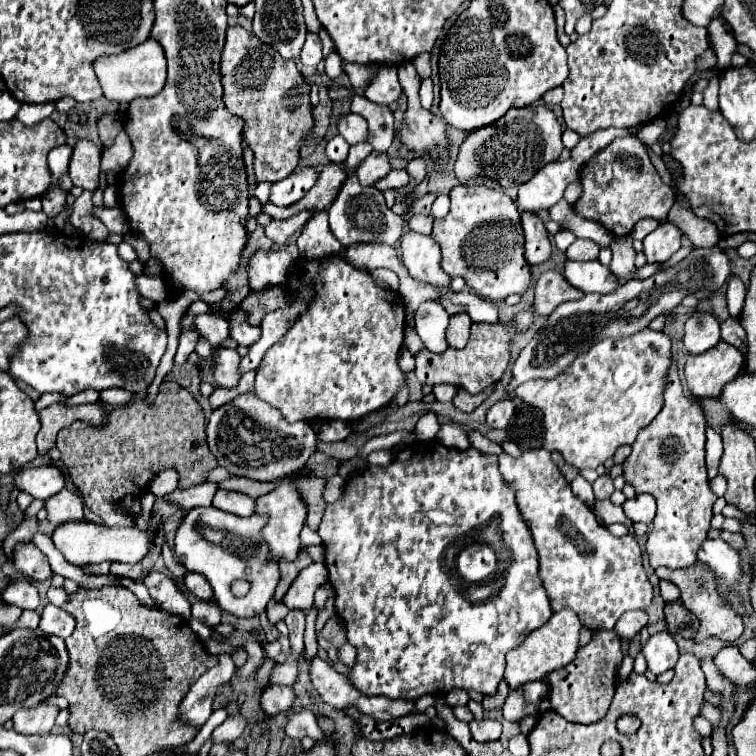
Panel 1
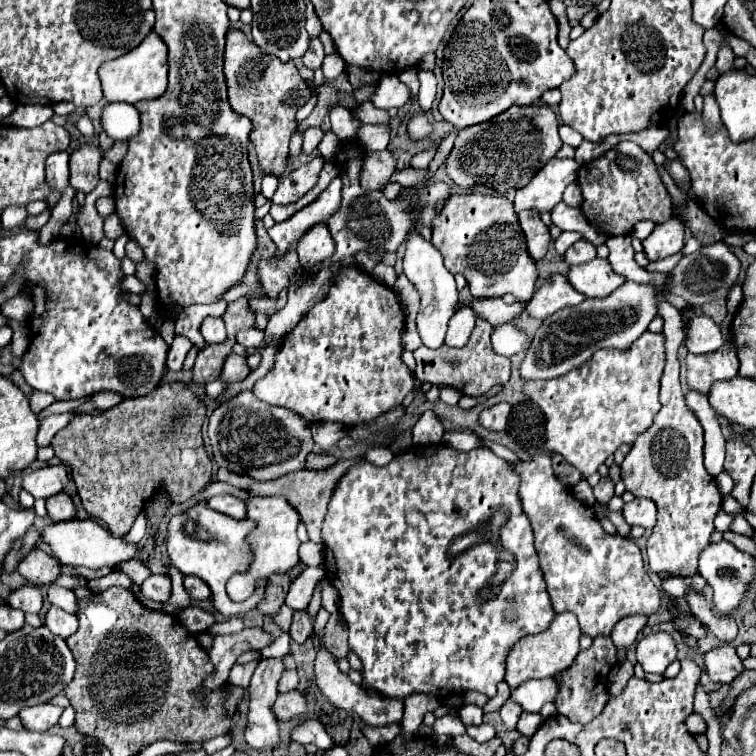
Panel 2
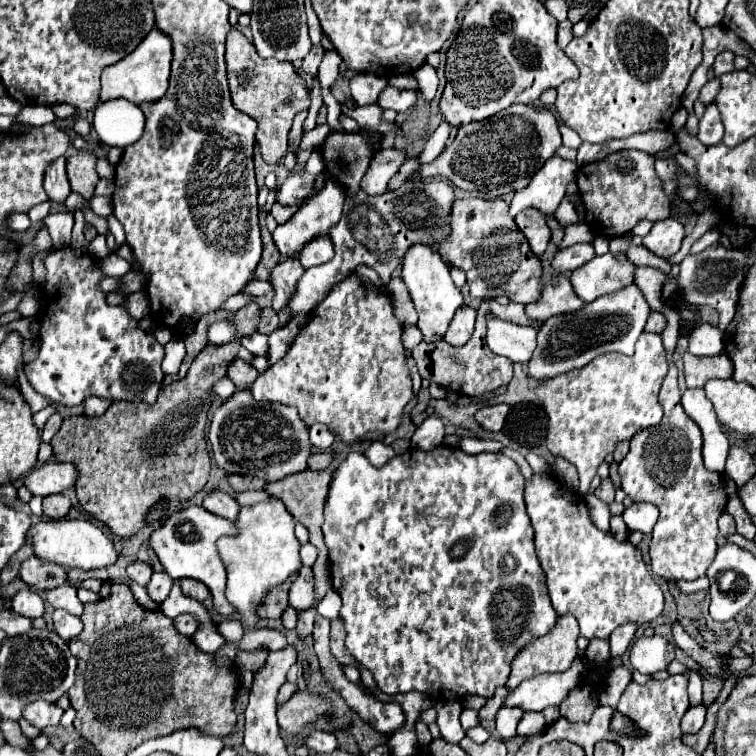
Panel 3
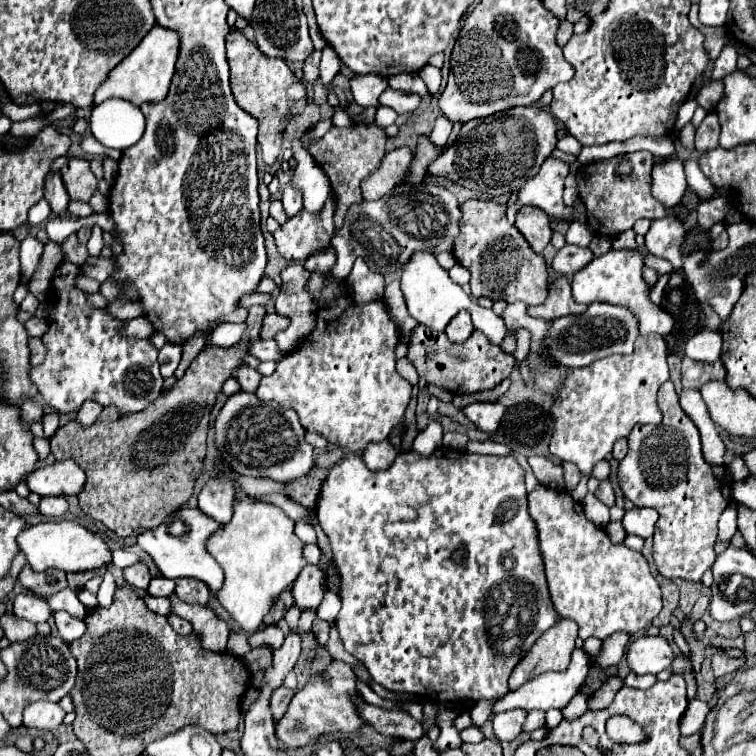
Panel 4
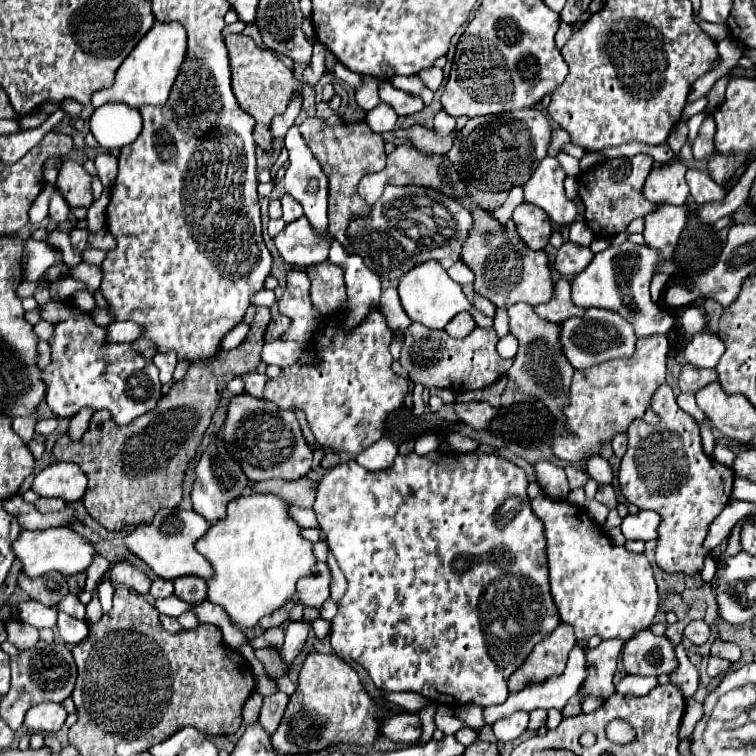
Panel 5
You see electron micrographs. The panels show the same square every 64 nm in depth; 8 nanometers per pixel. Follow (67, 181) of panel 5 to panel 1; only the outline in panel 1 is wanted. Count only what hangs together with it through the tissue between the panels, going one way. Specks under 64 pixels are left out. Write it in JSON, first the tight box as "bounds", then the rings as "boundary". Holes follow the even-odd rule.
{"bounds":[68,140,100,190],"boundary":[[[78,140],[68,170],[74,186],[96,190],[100,186],[100,148],[90,140]]]}

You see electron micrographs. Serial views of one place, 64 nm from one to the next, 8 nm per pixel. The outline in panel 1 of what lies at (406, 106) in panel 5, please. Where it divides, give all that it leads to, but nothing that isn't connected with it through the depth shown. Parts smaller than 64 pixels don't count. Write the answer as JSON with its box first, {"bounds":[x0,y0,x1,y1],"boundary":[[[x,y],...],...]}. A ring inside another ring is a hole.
{"bounds":[364,68,402,104],"boundary":[[[380,68],[378,74],[374,74],[364,88],[364,96],[376,104],[390,104],[398,100],[402,94],[402,86],[396,76],[396,68]]]}

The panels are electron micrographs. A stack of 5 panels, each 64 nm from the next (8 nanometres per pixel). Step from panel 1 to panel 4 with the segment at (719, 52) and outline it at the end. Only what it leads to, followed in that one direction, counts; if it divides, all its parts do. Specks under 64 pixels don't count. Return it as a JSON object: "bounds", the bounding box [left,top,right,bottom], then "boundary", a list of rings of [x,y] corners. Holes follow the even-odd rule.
{"bounds":[712,46,738,78],"boundary":[[[726,46],[720,56],[714,60],[714,70],[712,70],[712,78],[724,78],[726,74],[732,74],[736,70],[736,58],[738,52],[734,46]]]}

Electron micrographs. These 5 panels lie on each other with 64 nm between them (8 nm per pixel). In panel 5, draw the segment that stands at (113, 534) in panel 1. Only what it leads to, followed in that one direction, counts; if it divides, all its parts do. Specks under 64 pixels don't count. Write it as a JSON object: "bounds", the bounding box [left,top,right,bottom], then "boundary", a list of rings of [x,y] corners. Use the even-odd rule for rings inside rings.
{"bounds":[12,526,98,578],"boundary":[[[52,526],[44,530],[22,530],[20,536],[14,540],[12,548],[16,552],[16,558],[22,560],[22,572],[30,578],[42,576],[52,570],[58,570],[64,576],[78,574],[92,564],[94,556],[98,556],[98,550],[92,546],[92,542],[68,526]]]}

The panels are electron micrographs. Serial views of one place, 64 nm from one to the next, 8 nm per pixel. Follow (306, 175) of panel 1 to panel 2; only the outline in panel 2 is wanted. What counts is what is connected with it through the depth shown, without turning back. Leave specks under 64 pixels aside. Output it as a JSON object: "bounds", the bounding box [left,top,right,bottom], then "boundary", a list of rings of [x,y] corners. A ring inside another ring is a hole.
{"bounds":[272,156,326,206],"boundary":[[[318,156],[312,162],[300,166],[298,170],[290,172],[288,176],[284,176],[278,182],[278,190],[272,196],[272,204],[286,206],[286,204],[292,204],[292,202],[300,200],[318,182],[318,174],[320,174],[324,162],[326,160],[322,156]]]}

